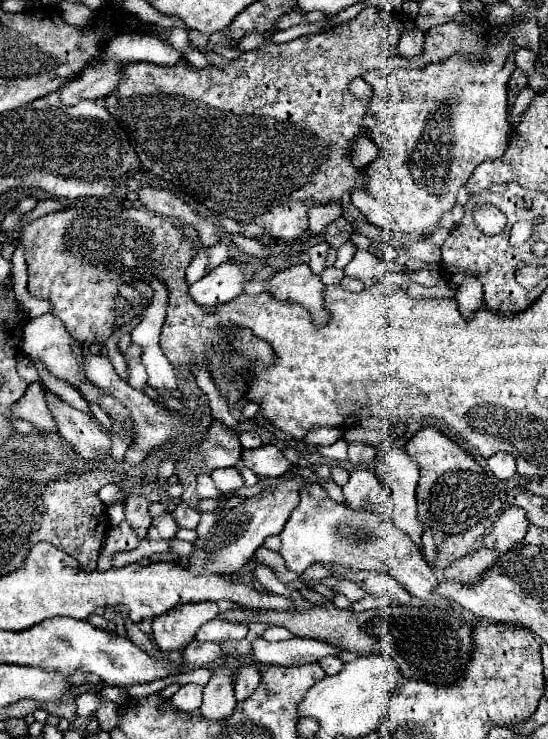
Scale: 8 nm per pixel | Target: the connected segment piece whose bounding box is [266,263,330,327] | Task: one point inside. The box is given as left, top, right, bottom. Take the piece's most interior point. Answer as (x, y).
(297, 284)

